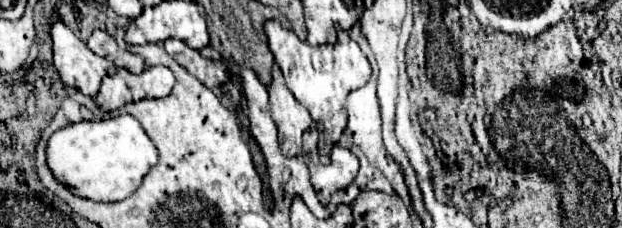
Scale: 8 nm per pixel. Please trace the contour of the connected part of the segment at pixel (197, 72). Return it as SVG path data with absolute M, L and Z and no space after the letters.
M167 39L165 41L165 51L177 59L177 63L181 67L185 67L195 79L199 79L203 85L217 87L223 85L229 79L229 71L225 67L223 61L211 61L199 55L199 51L187 47L183 41L179 39Z

